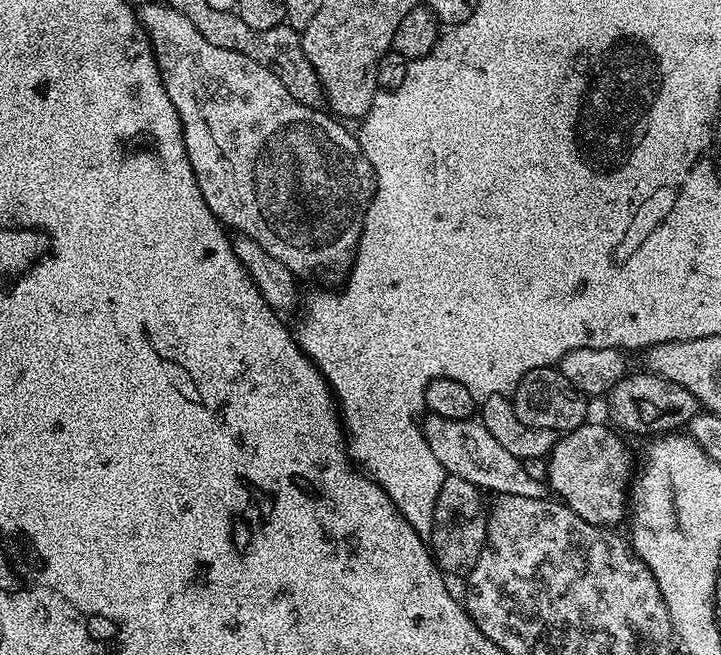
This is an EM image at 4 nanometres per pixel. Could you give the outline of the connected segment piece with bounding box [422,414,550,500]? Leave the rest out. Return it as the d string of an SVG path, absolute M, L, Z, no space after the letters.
M428 414L423 417L422 431L430 446L430 452L438 462L442 463L447 475L462 478L463 481L470 482L481 491L496 496L535 500L545 500L549 497L550 489L547 483L531 478L524 470L522 462L507 453L492 437L490 430L486 430L486 426L480 424L479 419L451 420Z

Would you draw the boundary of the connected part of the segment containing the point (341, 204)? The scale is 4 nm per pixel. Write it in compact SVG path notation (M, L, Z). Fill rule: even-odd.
M167 3L139 5L138 19L144 31L148 33L148 40L152 43L152 52L156 56L156 64L160 68L164 89L166 94L170 94L170 102L174 102L174 110L182 122L184 145L186 146L186 154L190 158L190 166L194 170L194 178L198 182L198 186L202 190L202 198L206 202L206 206L210 206L213 216L227 225L229 229L236 228L232 230L254 238L254 242L258 242L258 246L262 246L262 250L266 250L266 254L270 254L270 258L278 258L278 262L282 262L282 266L286 266L297 277L312 276L315 272L347 273L356 256L356 247L364 225L364 211L368 209L374 191L372 167L362 154L359 139L353 133L351 136L344 129L347 127L339 119L329 115L327 111L302 106L302 102L298 102L298 98L290 98L290 90L286 90L286 86L282 86L282 82L278 82L278 78L274 78L274 74L270 74L270 70L266 70L266 66L258 66L258 62L250 62L250 58L246 58L234 50L222 50L218 46L206 42L206 38L202 38L202 34L198 34L198 30L186 17L178 14L178 10L168 7Z

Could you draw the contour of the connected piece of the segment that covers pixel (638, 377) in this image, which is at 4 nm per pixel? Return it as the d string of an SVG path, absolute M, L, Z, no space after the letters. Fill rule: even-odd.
M647 370L629 371L606 393L608 400L607 419L621 433L637 432L640 436L651 437L653 434L672 434L683 426L691 425L697 412L701 411L699 402L682 386L670 382L661 376L655 376Z

